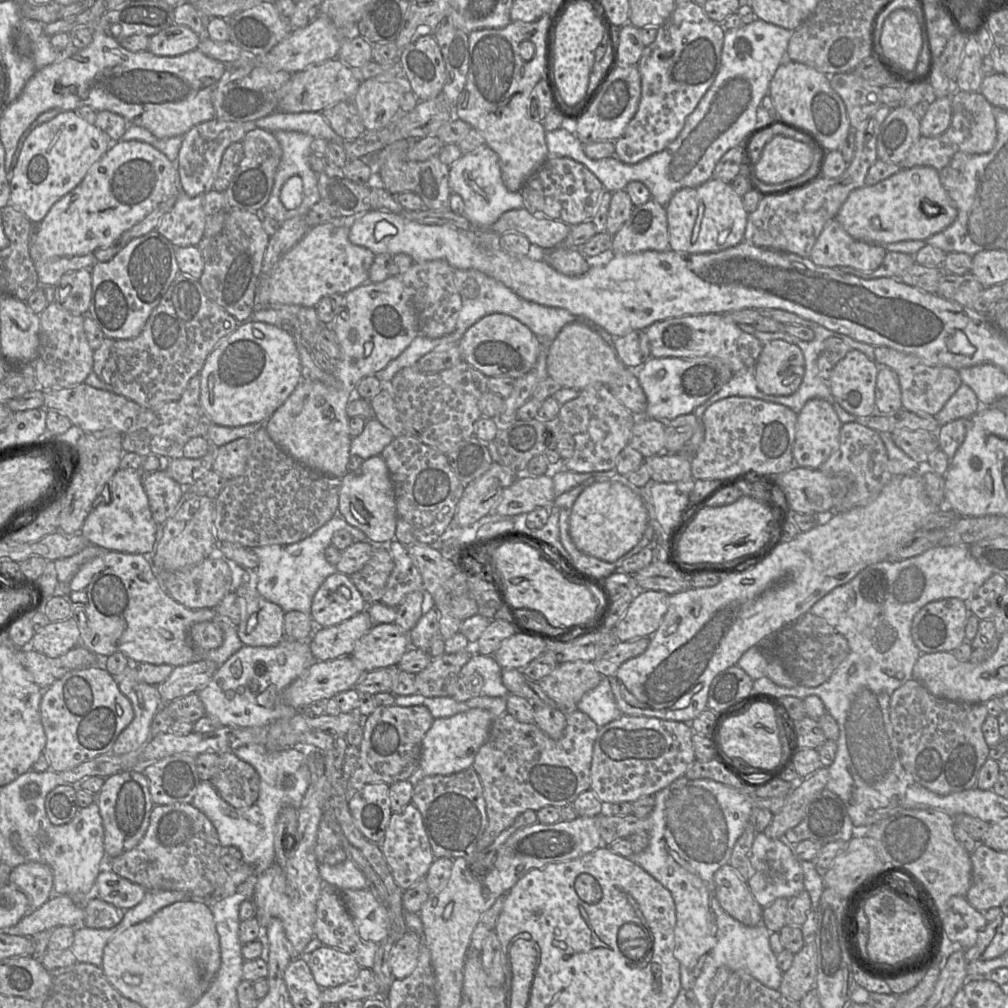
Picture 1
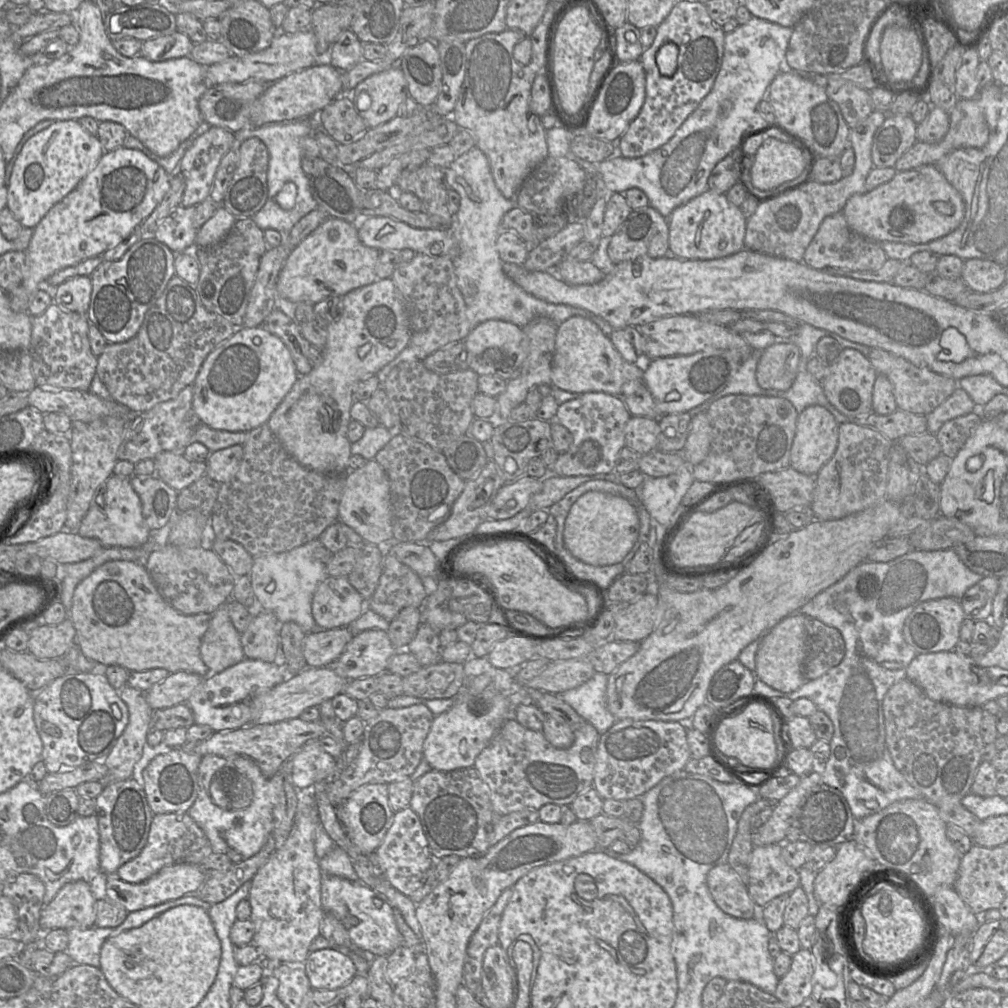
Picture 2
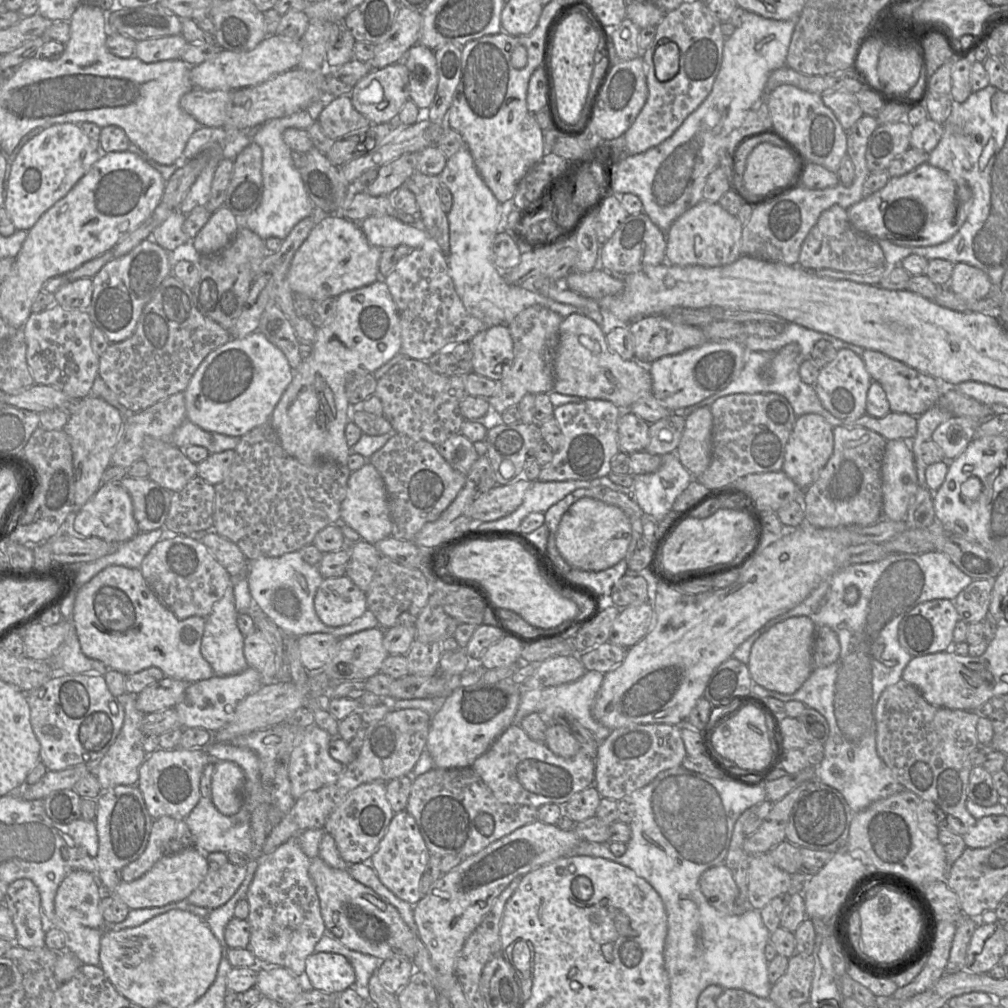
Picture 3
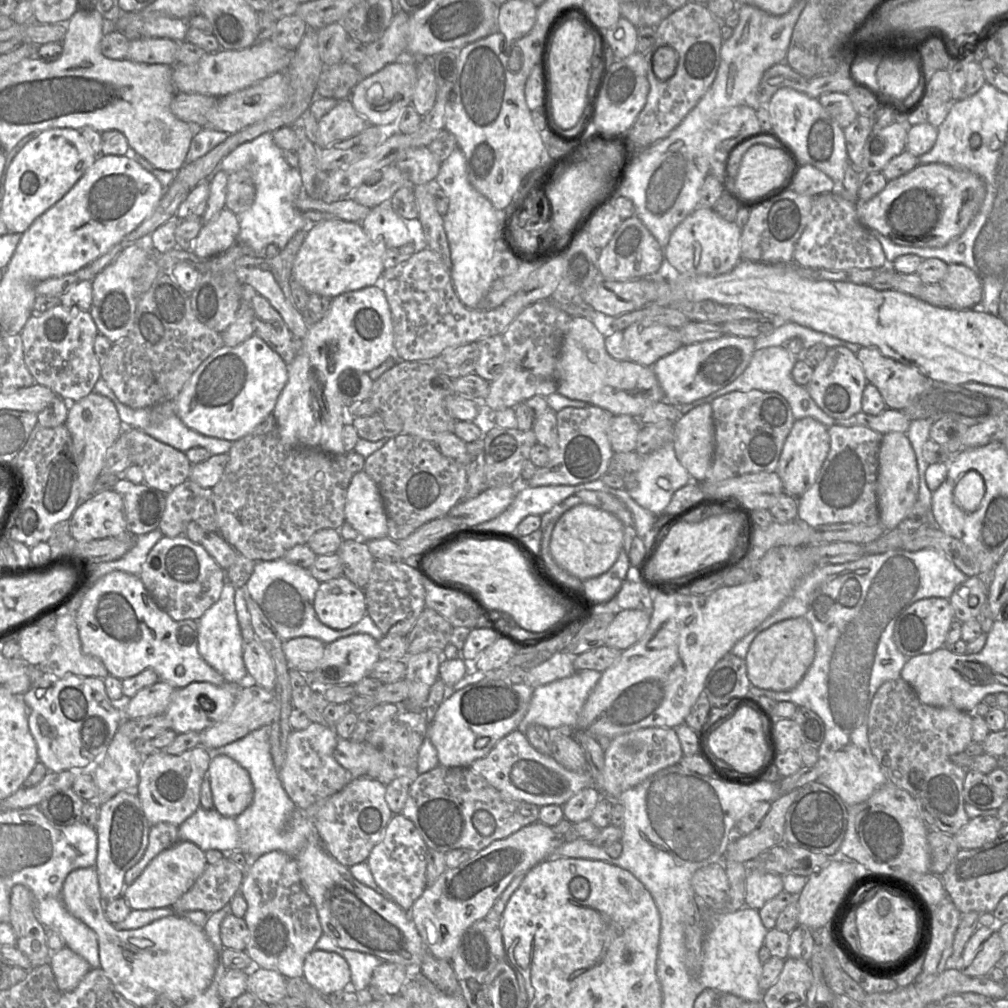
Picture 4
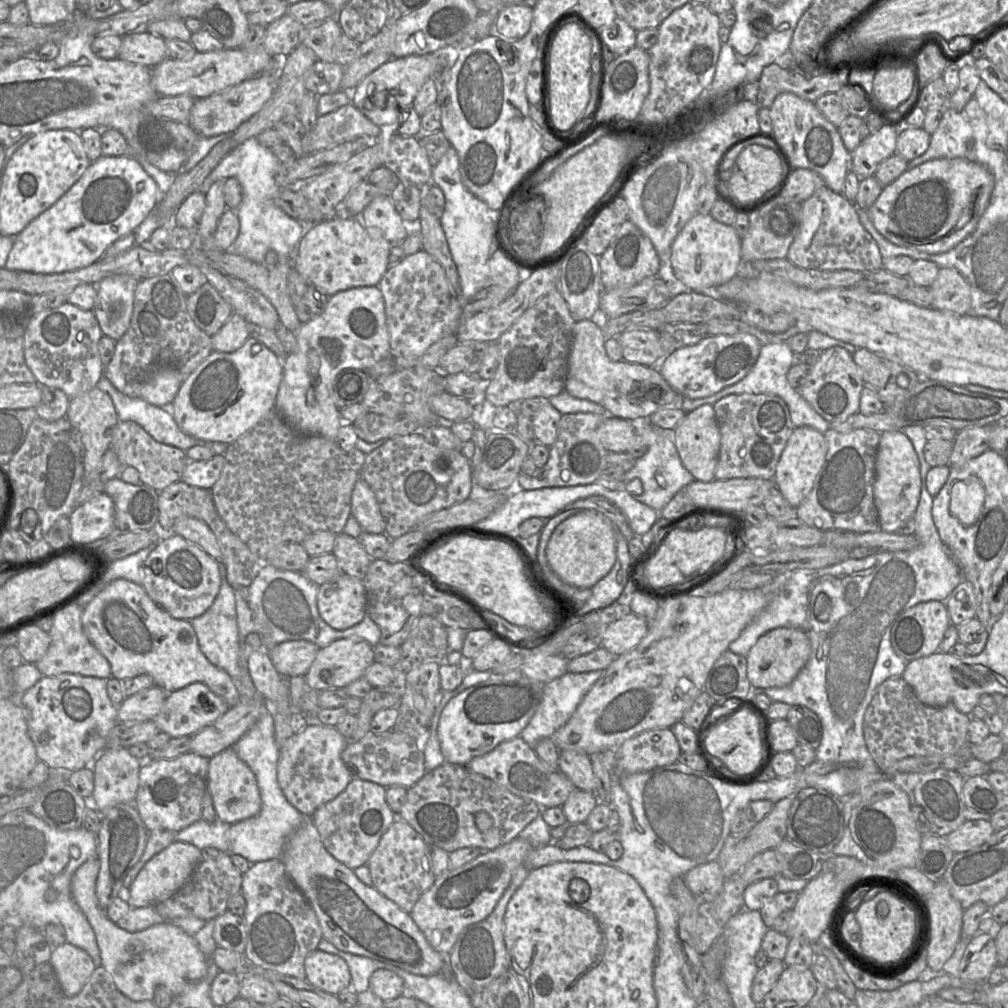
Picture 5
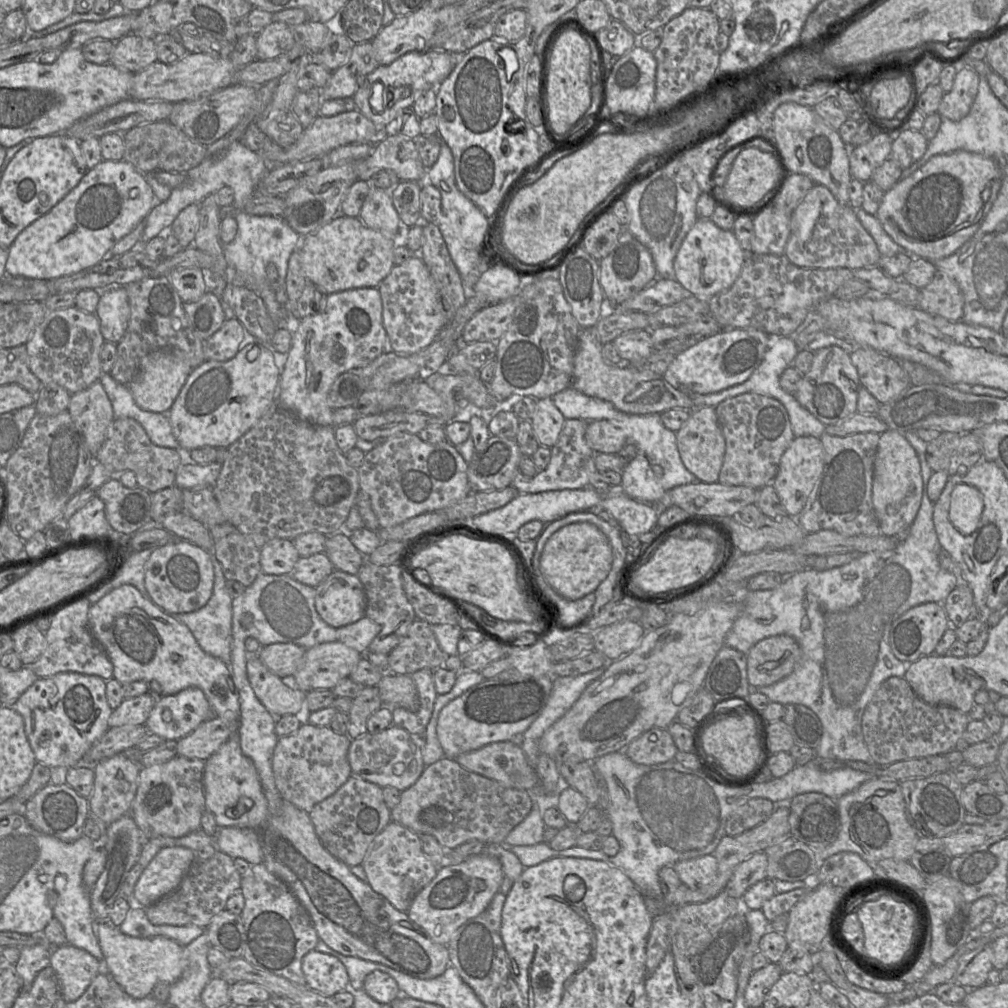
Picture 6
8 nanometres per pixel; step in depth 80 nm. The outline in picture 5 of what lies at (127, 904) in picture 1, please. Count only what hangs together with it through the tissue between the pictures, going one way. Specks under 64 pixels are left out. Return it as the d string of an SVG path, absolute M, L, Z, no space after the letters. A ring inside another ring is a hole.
M174 841L153 856L142 868L128 890L131 907L155 906L173 896L191 877L202 861L201 850L190 843Z

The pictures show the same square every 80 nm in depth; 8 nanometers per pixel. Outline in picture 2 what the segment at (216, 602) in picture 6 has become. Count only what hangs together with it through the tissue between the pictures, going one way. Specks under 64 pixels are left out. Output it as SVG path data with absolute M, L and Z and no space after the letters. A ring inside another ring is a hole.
M227 604L220 605L212 614L205 632L200 656L210 673L219 673L245 659L240 633L234 627Z

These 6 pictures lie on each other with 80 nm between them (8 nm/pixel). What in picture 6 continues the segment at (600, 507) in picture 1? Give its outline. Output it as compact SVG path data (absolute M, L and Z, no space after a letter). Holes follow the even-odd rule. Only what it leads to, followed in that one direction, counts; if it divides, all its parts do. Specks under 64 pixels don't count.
M576 522L560 528L547 540L540 557L540 571L558 595L574 601L594 593L608 576L612 562L613 553L607 537L591 523Z

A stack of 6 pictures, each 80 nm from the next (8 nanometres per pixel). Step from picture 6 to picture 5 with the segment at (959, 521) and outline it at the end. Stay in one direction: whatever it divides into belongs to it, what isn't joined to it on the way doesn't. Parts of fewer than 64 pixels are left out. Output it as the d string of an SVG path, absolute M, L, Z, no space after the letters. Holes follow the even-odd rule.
M971 475L952 486L950 513L963 526L970 527L977 522L984 500L985 489L981 480L977 476Z

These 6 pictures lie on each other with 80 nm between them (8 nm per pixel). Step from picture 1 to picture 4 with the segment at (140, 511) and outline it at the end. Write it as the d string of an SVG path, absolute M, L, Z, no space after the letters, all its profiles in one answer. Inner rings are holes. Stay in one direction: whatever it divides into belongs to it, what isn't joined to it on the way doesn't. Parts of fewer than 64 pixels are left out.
M113 489L81 501L70 518L70 533L75 541L126 536L122 497Z

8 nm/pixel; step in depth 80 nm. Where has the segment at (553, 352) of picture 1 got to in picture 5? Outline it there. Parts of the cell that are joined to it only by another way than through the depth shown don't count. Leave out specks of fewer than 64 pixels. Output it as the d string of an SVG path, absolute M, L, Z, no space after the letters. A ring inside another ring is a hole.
M580 320L573 329L573 341L568 357L568 372L564 390L571 396L589 400L603 406L608 415L632 421L636 418L649 418L656 411L678 406L681 397L663 378L658 366L644 366L629 363L624 360L614 362L610 360L605 351L606 337L602 330L591 320Z

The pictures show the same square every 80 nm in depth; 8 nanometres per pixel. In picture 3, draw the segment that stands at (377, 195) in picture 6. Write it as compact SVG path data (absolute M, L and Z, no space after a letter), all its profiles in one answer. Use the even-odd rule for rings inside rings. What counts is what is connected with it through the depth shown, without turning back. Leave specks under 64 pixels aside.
M371 216L360 222L360 228L369 243L382 249L407 245L421 248L431 238L419 225L411 225L394 216Z

